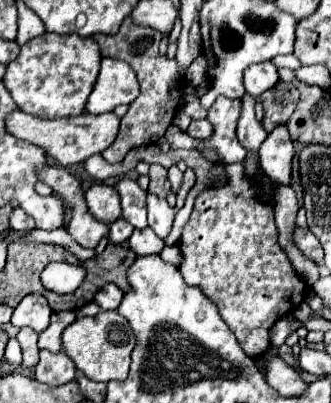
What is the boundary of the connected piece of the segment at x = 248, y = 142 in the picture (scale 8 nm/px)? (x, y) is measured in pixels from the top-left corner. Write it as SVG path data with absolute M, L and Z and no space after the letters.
M246 94L242 98L242 112L240 112L240 118L238 118L238 140L240 144L246 148L246 150L254 150L258 152L260 144L264 142L266 138L266 130L262 128L260 122L256 122L254 118L254 104L256 104L256 98L252 98L250 94Z

